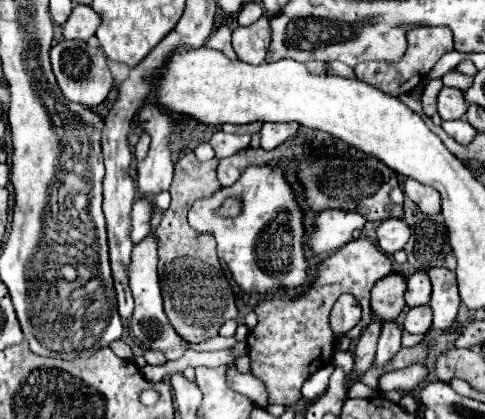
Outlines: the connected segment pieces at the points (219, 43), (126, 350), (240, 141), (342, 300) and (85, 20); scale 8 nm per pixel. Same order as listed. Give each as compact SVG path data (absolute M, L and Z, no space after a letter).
M222 24L222 26L218 26L218 28L214 30L214 34L208 38L206 46L212 48L212 50L220 50L220 52L226 54L230 60L234 60L236 54L234 54L232 44L230 44L230 34L232 34L230 26L228 26L228 24Z
M116 340L116 342L112 342L112 344L110 344L110 350L112 350L116 356L124 358L124 360L132 360L132 358L134 358L134 356L132 356L132 350L130 350L130 346L128 346L128 344L124 344L122 340Z
M216 132L210 138L210 144L216 152L218 158L230 158L240 150L247 148L250 145L251 136L248 134L236 135L226 134L226 132Z
M342 294L330 313L330 325L339 338L360 321L360 304L352 294Z
M74 6L72 14L68 16L68 22L64 24L64 36L76 38L76 40L88 40L94 36L96 28L100 24L100 16L90 6Z

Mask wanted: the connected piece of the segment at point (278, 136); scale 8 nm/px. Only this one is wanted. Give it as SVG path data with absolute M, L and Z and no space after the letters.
M266 122L262 126L262 148L274 150L300 130L296 122Z

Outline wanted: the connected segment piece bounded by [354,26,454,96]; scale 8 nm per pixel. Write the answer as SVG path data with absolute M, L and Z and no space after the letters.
M444 26L412 28L410 32L406 33L406 38L408 42L407 51L399 63L388 64L384 61L360 63L354 68L356 78L368 84L374 84L376 88L382 88L382 92L392 94L392 96L410 94L424 80L424 76L432 70L432 66L440 60L440 56L454 50L452 32L450 32L450 28L444 28Z

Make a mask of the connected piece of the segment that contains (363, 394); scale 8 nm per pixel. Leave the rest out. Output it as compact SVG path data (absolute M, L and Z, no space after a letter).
M361 382L355 383L349 390L346 398L347 399L352 399L352 398L371 398L377 396L377 390L375 389L370 389L370 387L364 385Z

